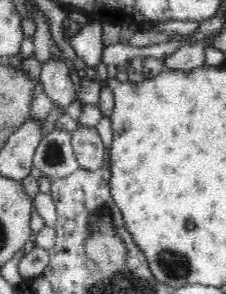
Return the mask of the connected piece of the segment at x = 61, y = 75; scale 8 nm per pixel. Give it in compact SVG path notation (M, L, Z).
M49 58L40 70L43 90L55 107L66 109L76 99L77 90L71 81L69 67L60 59Z

